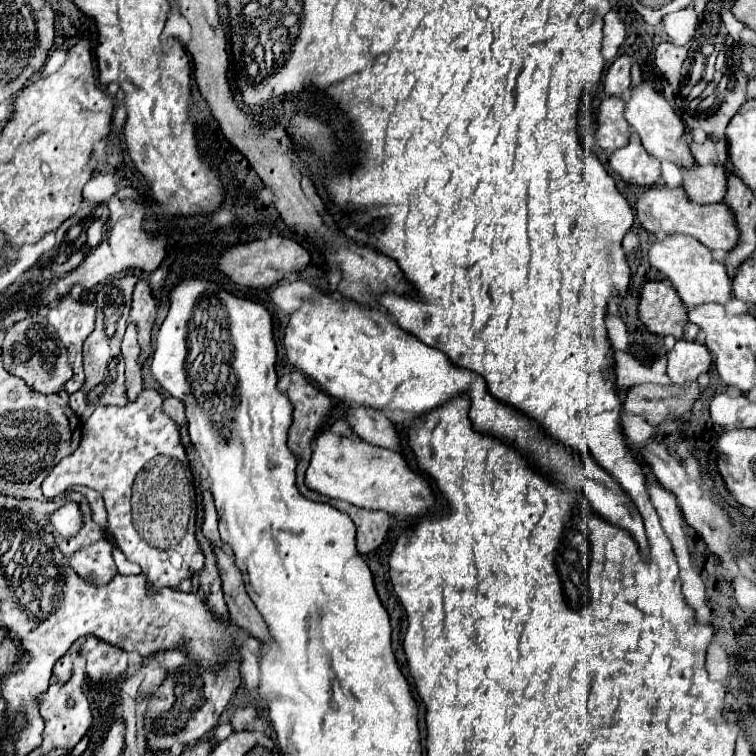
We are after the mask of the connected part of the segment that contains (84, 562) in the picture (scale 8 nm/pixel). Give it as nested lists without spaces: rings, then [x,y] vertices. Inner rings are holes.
[[[107,540],[106,543],[95,543],[83,552],[77,552],[69,560],[69,566],[79,578],[91,582],[93,586],[105,586],[117,574],[112,546]]]

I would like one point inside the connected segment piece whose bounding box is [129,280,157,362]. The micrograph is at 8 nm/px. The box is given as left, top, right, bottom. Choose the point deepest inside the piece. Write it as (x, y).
(143, 312)

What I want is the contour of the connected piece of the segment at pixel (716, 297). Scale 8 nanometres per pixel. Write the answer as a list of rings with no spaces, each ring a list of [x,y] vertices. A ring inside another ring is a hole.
[[[675,234],[657,240],[649,248],[649,264],[665,274],[665,278],[675,286],[675,290],[679,292],[687,308],[693,308],[697,304],[707,304],[707,302],[727,304],[733,298],[731,280],[729,274],[725,272],[725,264],[717,262],[713,258],[713,252],[705,248],[699,240],[693,240],[693,236]]]

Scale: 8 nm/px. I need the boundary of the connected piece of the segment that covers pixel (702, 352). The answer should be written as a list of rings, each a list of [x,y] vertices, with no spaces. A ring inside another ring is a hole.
[[[677,340],[673,350],[669,352],[667,374],[673,384],[685,386],[695,382],[701,374],[709,372],[713,360],[709,348],[695,340]]]

